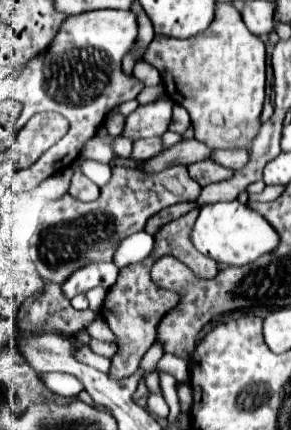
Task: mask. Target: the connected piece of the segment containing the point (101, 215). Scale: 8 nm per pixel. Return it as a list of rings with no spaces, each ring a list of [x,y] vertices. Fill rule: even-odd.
[[[115,165],[111,171],[111,181],[101,187],[101,195],[95,201],[83,203],[65,193],[41,209],[29,239],[29,255],[45,283],[63,285],[73,271],[89,263],[113,261],[119,241],[143,231],[149,217],[175,203],[195,201],[201,193],[199,183],[187,175],[185,165],[169,167],[157,175],[147,175],[123,165]]]

